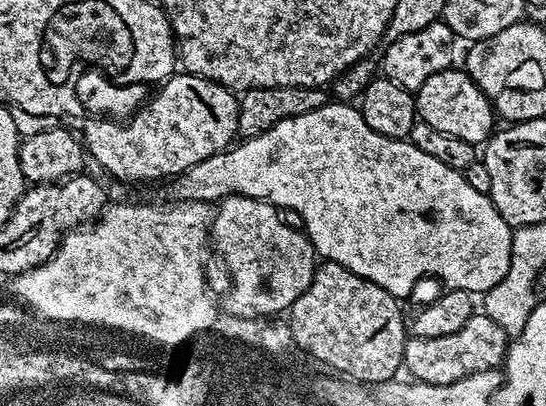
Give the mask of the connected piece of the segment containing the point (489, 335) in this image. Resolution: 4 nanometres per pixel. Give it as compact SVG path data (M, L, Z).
M475 311L469 323L461 331L453 331L453 335L441 335L437 339L408 336L403 345L403 369L411 372L416 382L451 384L477 372L499 369L504 364L508 344L507 333L482 311Z

